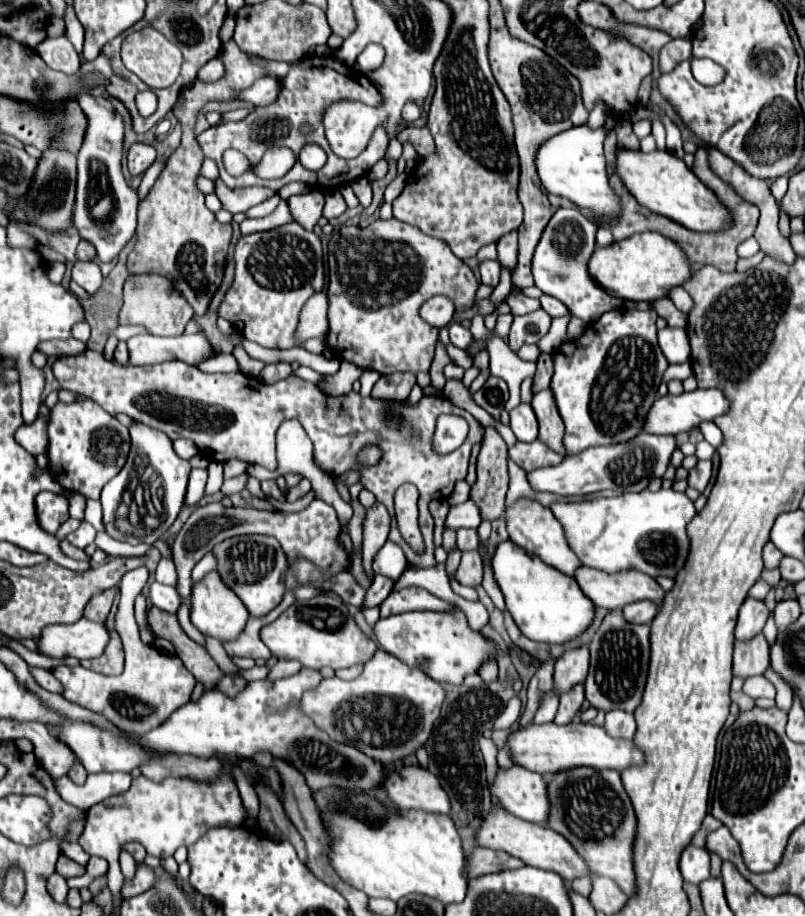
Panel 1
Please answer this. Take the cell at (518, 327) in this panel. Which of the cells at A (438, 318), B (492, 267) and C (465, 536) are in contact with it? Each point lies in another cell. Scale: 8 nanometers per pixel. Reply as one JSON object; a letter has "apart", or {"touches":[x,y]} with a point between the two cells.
{"A":"apart","B":"apart","C":"apart"}

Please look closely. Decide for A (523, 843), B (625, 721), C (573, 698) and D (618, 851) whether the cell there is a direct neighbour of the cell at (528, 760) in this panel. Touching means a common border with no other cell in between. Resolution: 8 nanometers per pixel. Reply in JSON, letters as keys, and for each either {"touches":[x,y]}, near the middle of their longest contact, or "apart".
{"A":"apart","B":{"touches":[612,735]},"C":{"touches":[561,724]},"D":{"touches":[584,765]}}

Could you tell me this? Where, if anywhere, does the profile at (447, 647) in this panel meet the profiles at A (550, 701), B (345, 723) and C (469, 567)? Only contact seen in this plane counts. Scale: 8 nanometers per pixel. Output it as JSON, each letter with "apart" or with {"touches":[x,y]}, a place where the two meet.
{"A":"apart","B":{"touches":[411,666]},"C":"apart"}

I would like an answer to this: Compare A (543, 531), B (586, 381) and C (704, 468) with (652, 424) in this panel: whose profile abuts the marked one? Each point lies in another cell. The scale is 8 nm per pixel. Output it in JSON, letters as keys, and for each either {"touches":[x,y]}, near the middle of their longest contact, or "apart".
{"A":"apart","B":{"touches":[648,412]},"C":"apart"}

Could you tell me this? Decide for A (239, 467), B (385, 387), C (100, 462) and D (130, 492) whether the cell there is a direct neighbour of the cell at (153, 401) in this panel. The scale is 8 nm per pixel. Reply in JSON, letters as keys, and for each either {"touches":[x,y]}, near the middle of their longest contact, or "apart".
{"A":{"touches":[238,459]},"B":{"touches":[386,399]},"C":{"touches":[98,405]},"D":{"touches":[154,427]}}

